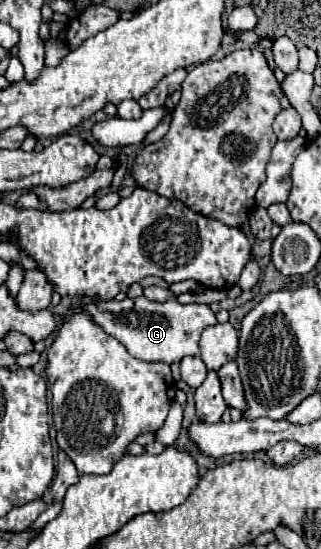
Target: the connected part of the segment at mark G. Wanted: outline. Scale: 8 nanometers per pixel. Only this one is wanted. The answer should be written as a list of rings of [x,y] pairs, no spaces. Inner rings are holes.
[[[145,296],[139,298],[125,298],[121,302],[117,300],[105,300],[99,304],[89,304],[87,312],[93,316],[93,320],[111,336],[115,336],[131,356],[145,360],[145,362],[165,362],[165,364],[173,364],[173,362],[181,362],[185,356],[199,356],[199,336],[207,326],[217,324],[215,314],[211,312],[209,306],[205,304],[179,304],[175,300],[169,302],[151,302]]]

